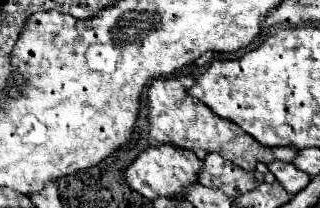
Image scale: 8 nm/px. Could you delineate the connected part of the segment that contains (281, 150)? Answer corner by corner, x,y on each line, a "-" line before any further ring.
178,76
178,78
164,78
164,80
154,80
148,88
148,122
150,122
150,132
148,132
148,144
174,144
178,148
192,150
200,160
206,158
210,152
218,152
226,160
238,164
244,170
254,170
256,162
274,162
280,160
292,163
298,151
291,146
266,148
258,144
252,136
242,132
238,124
216,116
206,104
200,100
192,98
186,94
186,88
195,82
193,77

